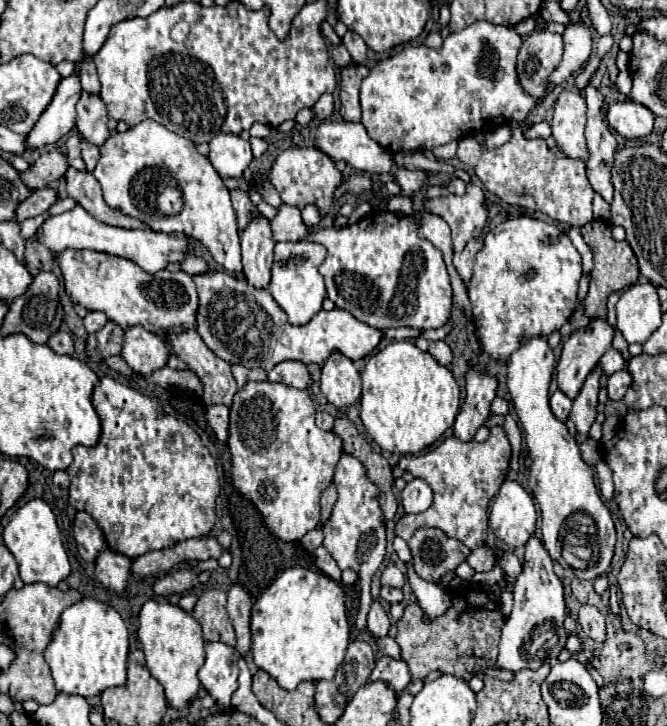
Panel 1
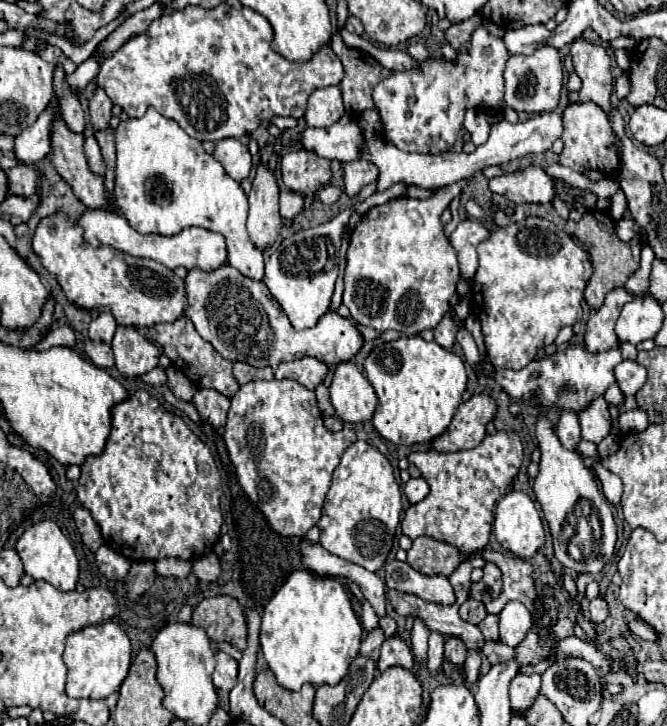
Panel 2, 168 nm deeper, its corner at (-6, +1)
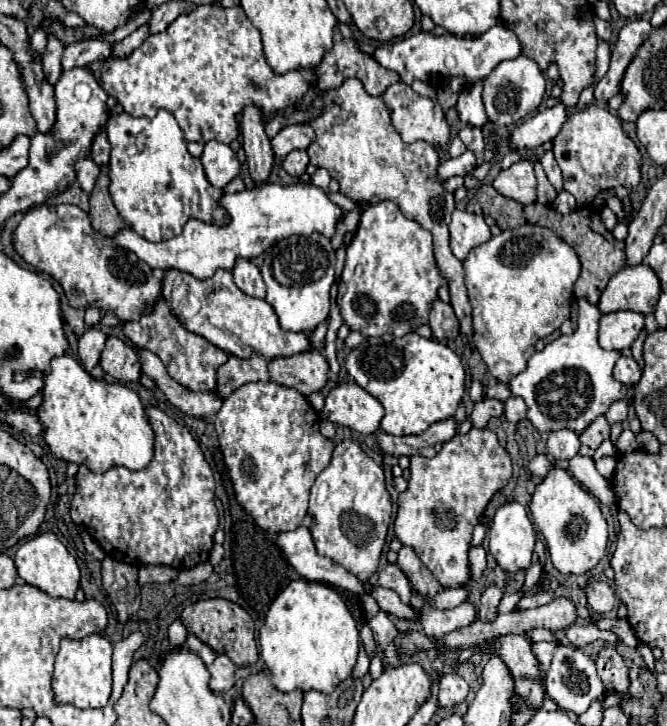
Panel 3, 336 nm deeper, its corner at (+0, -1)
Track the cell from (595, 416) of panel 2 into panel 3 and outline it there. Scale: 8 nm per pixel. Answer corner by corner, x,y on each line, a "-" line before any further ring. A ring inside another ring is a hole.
599,416
599,418
579,436
581,444
585,444
585,446
589,446
589,448
593,448
593,450
597,450
599,444
601,444
603,440
607,440
607,438
609,438
609,422
605,420
605,416

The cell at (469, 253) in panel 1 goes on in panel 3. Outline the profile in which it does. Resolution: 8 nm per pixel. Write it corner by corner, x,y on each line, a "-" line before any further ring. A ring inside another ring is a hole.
465,210
453,212
449,232
451,232
451,250
459,260
465,260
471,248
491,238
491,230
485,224
485,218
481,214
469,214

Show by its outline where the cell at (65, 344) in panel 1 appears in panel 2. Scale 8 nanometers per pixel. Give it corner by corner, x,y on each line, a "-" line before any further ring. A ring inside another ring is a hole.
59,326
47,332
47,336
35,346
35,350
49,350
53,346
67,346
73,348
75,346
75,332
69,326

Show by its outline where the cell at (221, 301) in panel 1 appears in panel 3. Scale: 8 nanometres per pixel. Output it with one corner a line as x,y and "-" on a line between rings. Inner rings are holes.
175,268
165,270
161,296
167,300
177,320
183,326
187,324
187,330
207,338
211,344
227,350
233,356
249,358
253,352
257,352
263,354
267,360
273,360
277,356
293,356
311,350
307,334
283,330
279,326
275,310
265,300
241,292
233,282
233,274
227,270
217,270
207,280
199,280

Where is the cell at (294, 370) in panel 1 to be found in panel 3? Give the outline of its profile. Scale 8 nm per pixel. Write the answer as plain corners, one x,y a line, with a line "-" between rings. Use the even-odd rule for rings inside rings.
307,350
293,356
279,356
269,360
269,374
275,384
295,388
303,396
323,390
327,384
329,364
317,350

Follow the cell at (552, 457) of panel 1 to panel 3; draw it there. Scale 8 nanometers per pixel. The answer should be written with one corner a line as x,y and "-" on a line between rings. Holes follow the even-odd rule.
553,470
537,486
531,500
531,516
541,530
553,566
561,574
585,574
597,566
607,548
607,522
599,502
567,472

